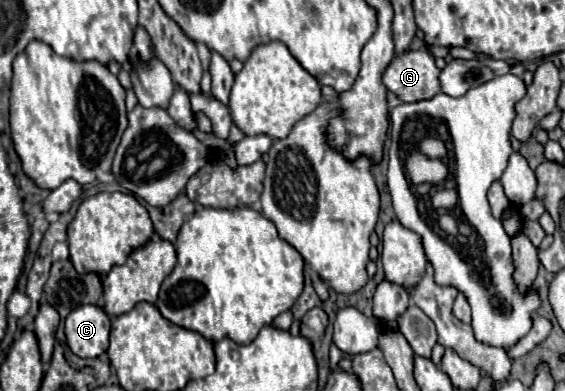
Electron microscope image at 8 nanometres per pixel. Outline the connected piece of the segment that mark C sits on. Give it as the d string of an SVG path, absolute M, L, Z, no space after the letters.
M80 306L66 318L66 342L80 358L98 358L108 350L110 316L98 306Z

